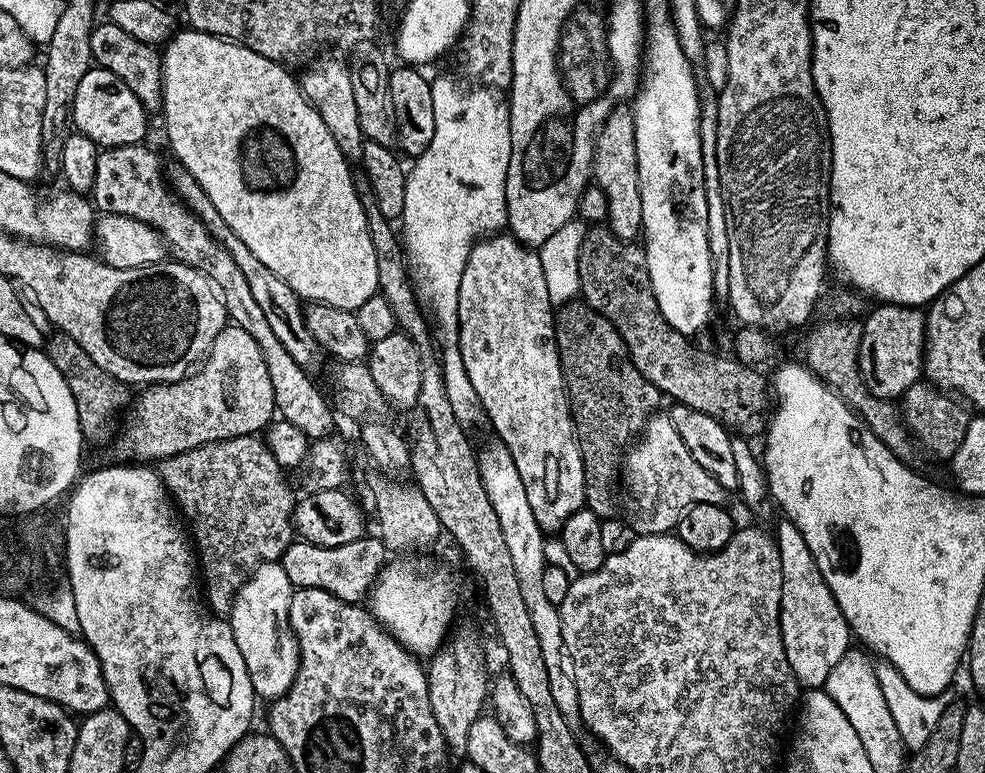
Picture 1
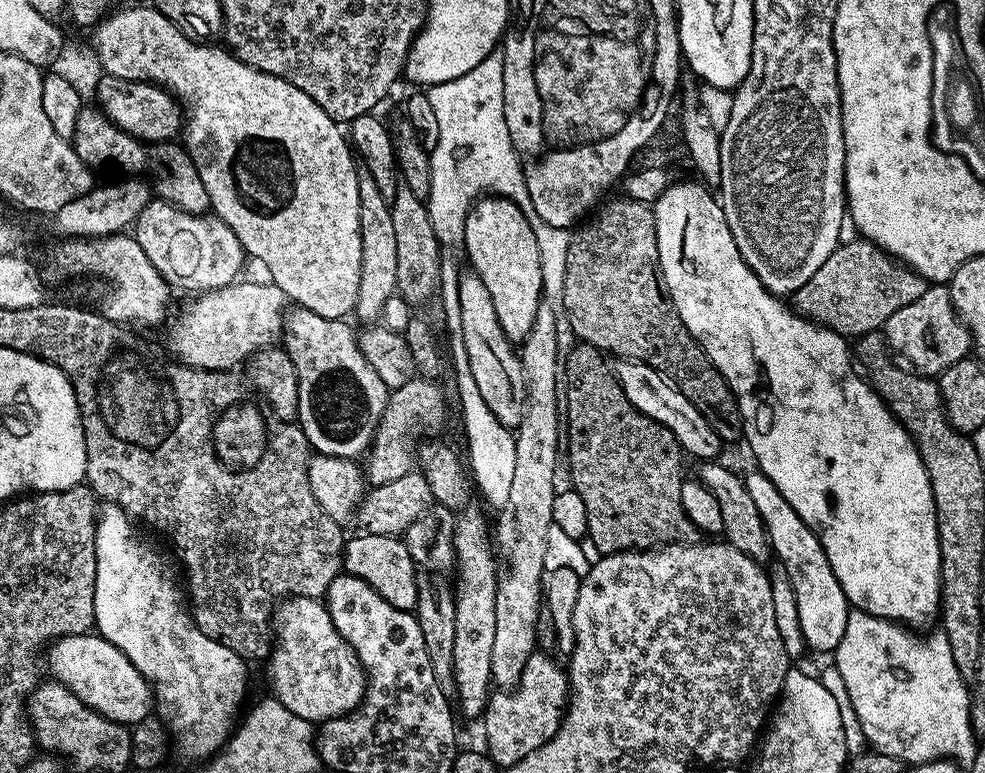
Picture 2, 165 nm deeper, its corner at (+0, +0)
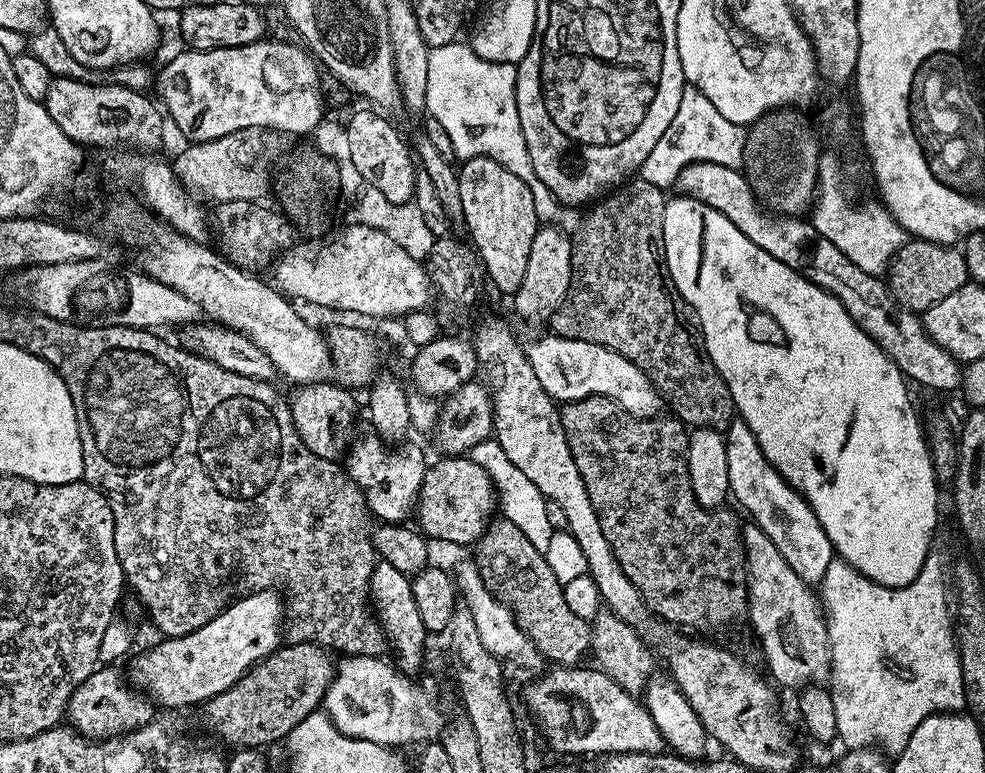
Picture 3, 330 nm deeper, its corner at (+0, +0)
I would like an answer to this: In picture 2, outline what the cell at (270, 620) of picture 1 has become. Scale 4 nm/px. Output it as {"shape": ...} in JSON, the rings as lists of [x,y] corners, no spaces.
{"shape":[[[305,596],[285,599],[274,612],[274,640],[274,647],[266,660],[268,676],[272,679],[271,695],[282,702],[290,714],[298,714],[298,718],[309,722],[323,722],[333,720],[336,716],[347,716],[359,708],[366,687],[364,667],[342,634],[338,634],[327,607],[320,600]]]}

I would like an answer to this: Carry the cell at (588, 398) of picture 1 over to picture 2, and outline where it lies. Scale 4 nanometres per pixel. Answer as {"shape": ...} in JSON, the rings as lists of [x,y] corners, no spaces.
{"shape":[[[577,343],[562,369],[572,389],[566,392],[566,452],[572,471],[571,487],[586,506],[587,539],[597,553],[634,552],[658,548],[666,544],[694,544],[702,533],[682,510],[682,475],[680,476],[680,443],[666,426],[642,414],[626,398],[613,365],[607,364],[605,353],[592,344]]]}

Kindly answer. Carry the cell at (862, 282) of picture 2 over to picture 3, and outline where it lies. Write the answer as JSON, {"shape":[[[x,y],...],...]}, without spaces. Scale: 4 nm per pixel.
{"shape":[[[909,238],[900,248],[886,273],[888,290],[896,303],[917,314],[923,314],[930,306],[934,306],[934,302],[946,298],[946,294],[954,294],[954,290],[969,283],[969,280],[968,264],[964,261],[963,251],[959,247],[915,238]]]}

